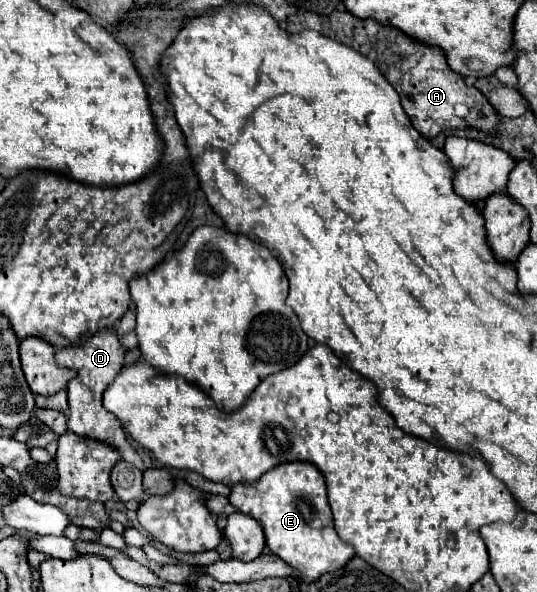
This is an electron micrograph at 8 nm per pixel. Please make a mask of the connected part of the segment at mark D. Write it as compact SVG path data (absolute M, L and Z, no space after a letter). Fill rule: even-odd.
M106 328L106 330L96 332L92 338L88 338L80 346L68 346L68 348L56 350L56 362L60 366L74 368L78 372L76 378L72 378L70 384L68 384L68 404L70 404L68 430L76 432L78 436L98 438L98 440L104 440L106 444L116 446L120 450L120 454L122 454L122 460L134 464L138 470L144 472L146 468L142 464L142 458L130 446L130 442L126 440L126 434L122 430L120 420L102 406L102 392L112 382L112 378L116 378L116 374L122 370L124 354L126 354L126 350L120 346L120 340L118 340L116 332L114 332L114 328Z

